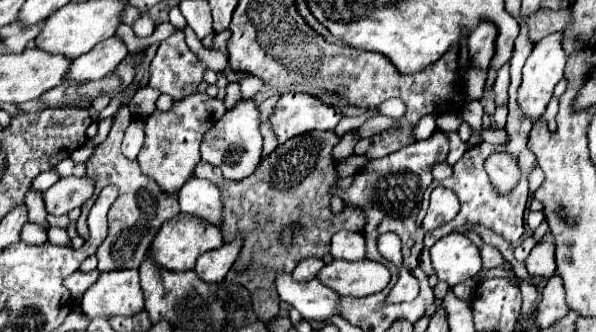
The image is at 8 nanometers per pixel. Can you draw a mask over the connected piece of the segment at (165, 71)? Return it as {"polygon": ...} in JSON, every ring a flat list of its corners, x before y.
{"polygon":[[183,32,171,34,159,44,159,50,149,66,149,86,163,94,171,94,173,100,193,94,203,80,205,64,187,48]]}

